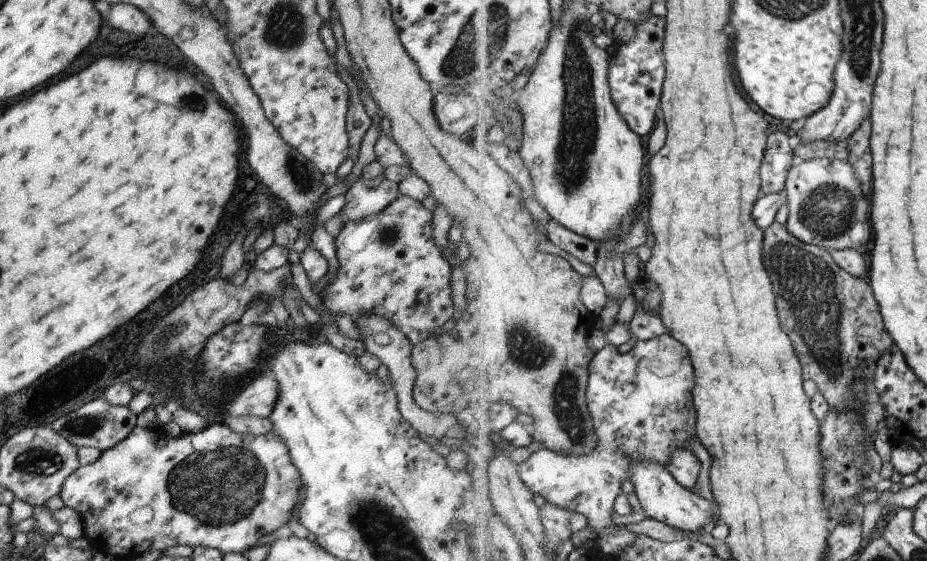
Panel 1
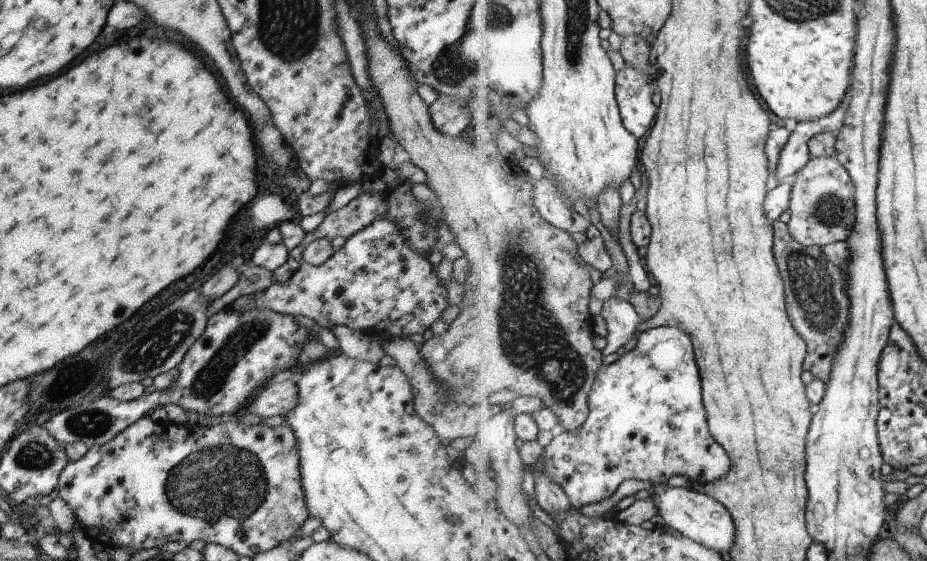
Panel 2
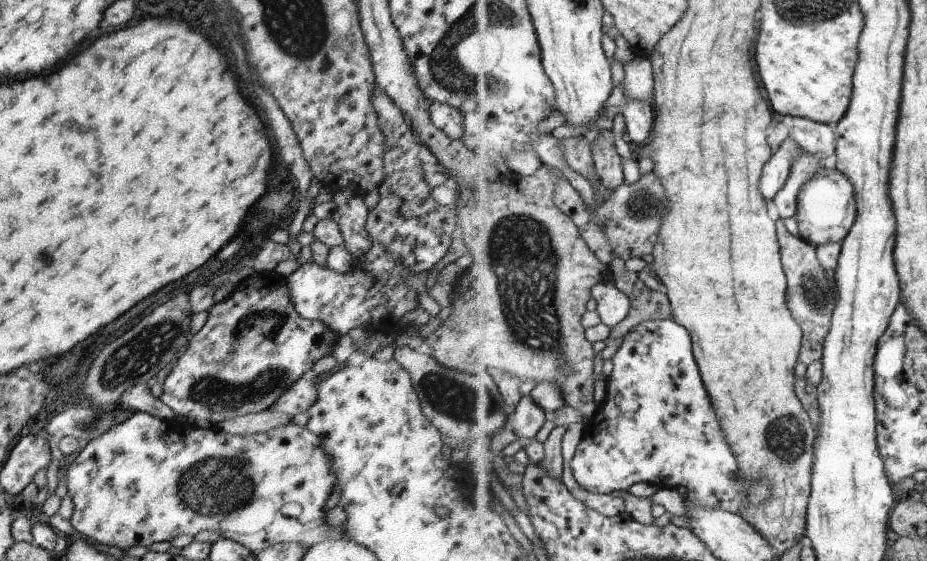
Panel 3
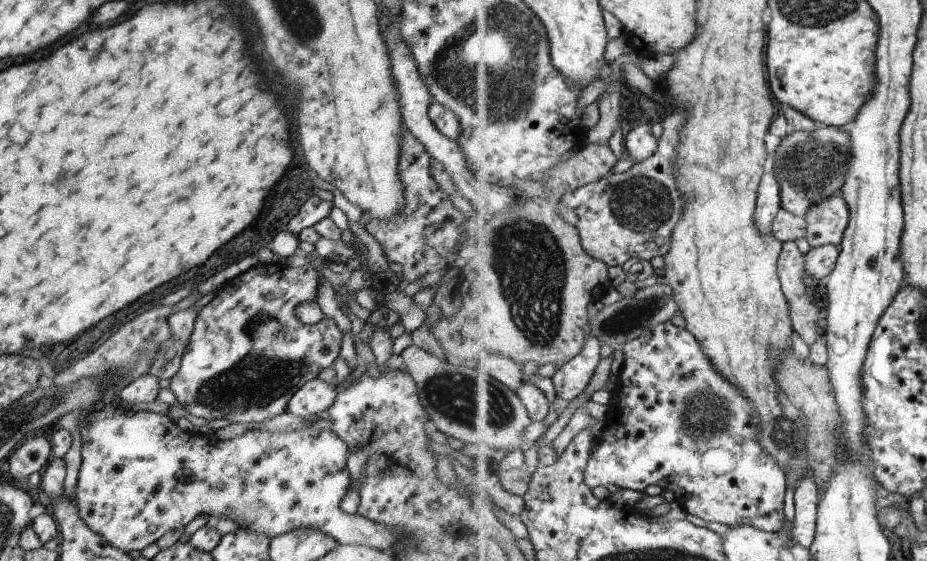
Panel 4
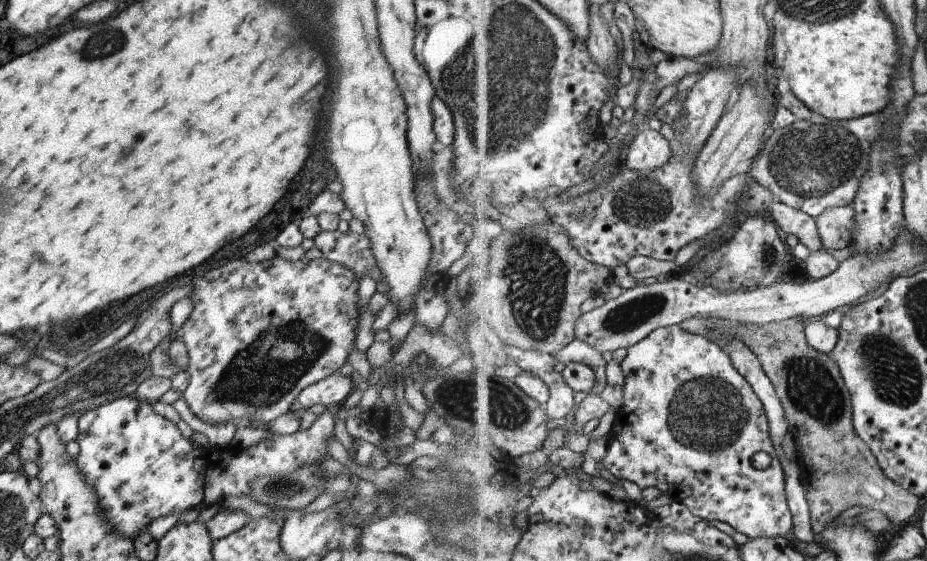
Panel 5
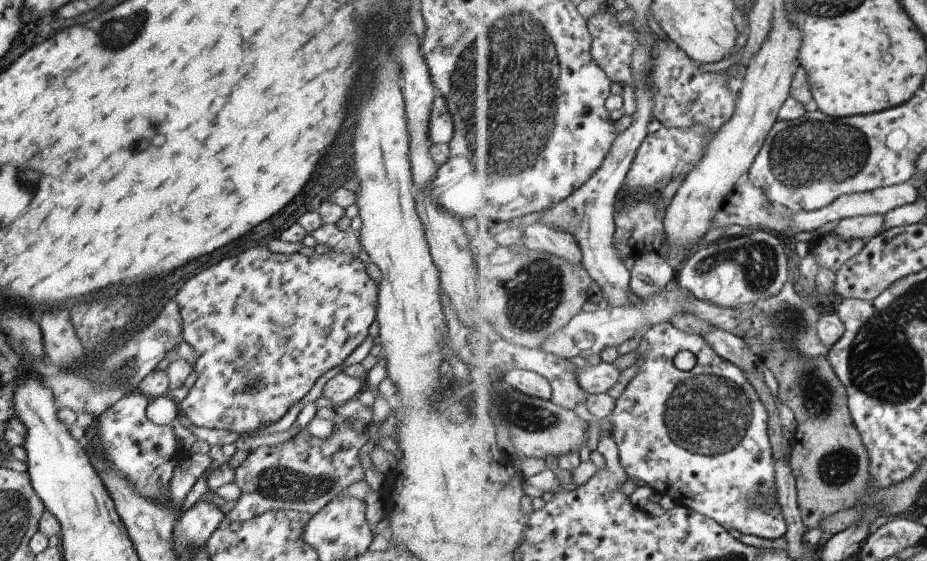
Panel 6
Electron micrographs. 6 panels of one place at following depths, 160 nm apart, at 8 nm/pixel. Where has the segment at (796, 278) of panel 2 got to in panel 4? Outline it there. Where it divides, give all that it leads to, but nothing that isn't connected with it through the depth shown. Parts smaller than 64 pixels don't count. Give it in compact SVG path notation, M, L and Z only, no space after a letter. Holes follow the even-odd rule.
M785 242L778 260L778 275L790 304L794 330L811 346L820 339L817 332L819 307L814 290L810 290L805 284L805 276L809 274L805 257L795 242Z

